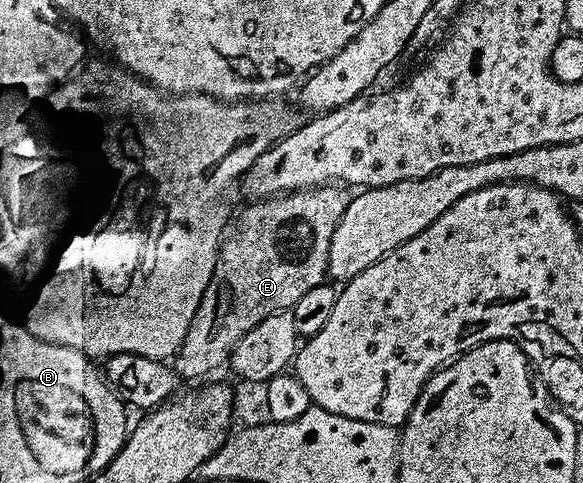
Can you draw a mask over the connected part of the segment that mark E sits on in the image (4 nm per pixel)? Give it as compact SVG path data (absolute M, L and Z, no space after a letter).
M332 184L284 193L245 206L247 208L240 214L232 236L228 235L221 245L216 269L207 290L201 295L184 342L174 355L171 366L180 379L201 378L221 364L226 365L235 345L259 322L273 313L290 311L309 289L324 283L329 271L331 237L350 199L346 187Z

